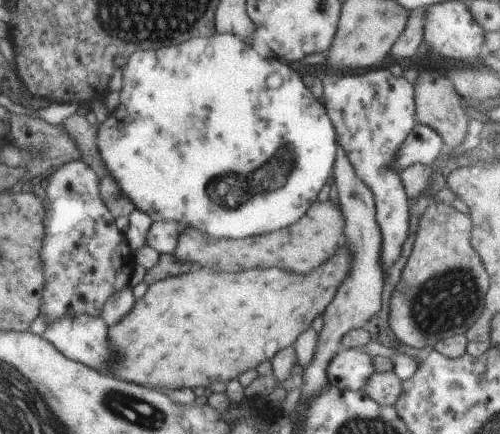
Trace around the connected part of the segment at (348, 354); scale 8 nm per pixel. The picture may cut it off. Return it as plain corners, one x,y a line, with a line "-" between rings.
340,348
326,366
329,384
340,390
362,391
372,373
374,366
371,356
359,348

